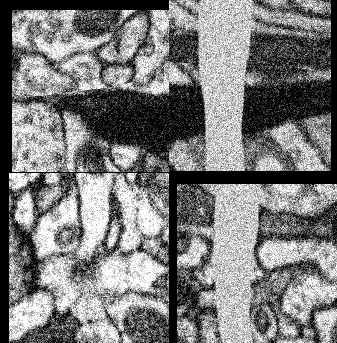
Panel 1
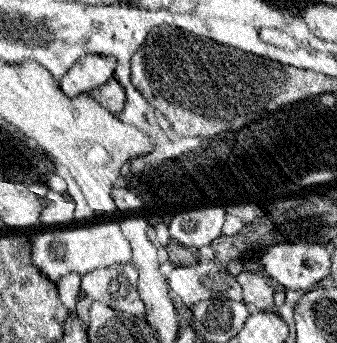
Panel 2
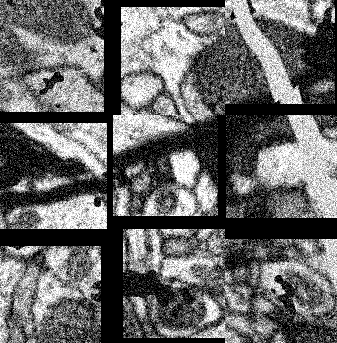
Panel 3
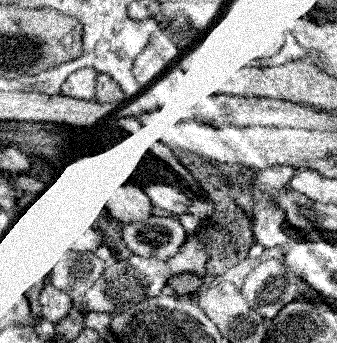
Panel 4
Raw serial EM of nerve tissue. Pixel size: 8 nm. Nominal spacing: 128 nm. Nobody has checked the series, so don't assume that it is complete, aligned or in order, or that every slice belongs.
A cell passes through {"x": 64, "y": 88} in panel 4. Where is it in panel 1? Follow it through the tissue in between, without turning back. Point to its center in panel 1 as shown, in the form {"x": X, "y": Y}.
{"x": 129, "y": 40}

